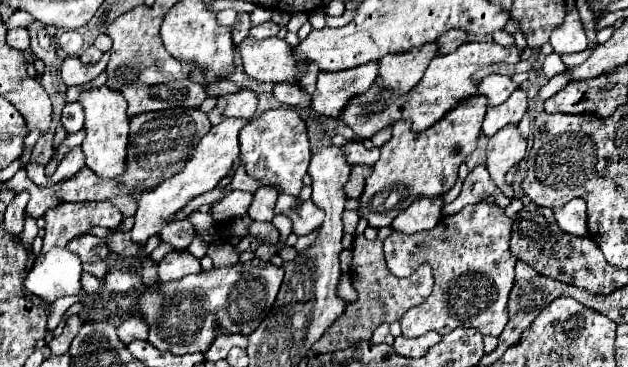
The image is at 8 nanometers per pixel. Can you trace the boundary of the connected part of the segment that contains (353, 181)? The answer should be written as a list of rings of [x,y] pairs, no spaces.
[[[353,166],[351,168],[351,174],[349,174],[349,180],[347,180],[347,186],[343,186],[345,194],[349,198],[359,198],[361,192],[363,192],[363,184],[365,184],[365,178],[371,174],[371,166]]]

